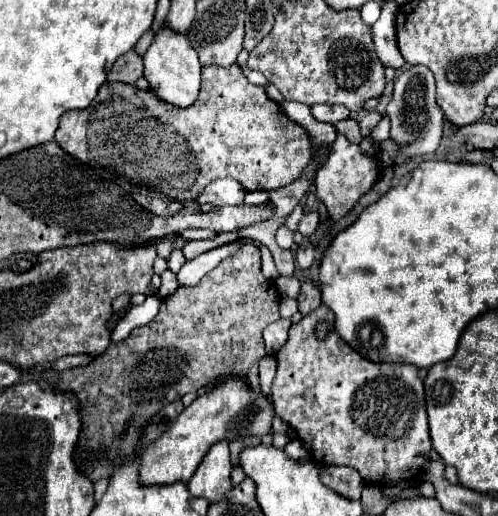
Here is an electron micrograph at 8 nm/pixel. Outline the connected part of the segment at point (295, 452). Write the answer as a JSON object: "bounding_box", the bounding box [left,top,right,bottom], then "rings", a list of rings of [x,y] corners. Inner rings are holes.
{"bounding_box":[283,440,305,460],"rings":[[[291,440],[291,442],[283,448],[283,452],[287,452],[287,456],[293,458],[293,460],[305,456],[305,448],[303,448],[303,444],[301,444],[299,440]]]}

